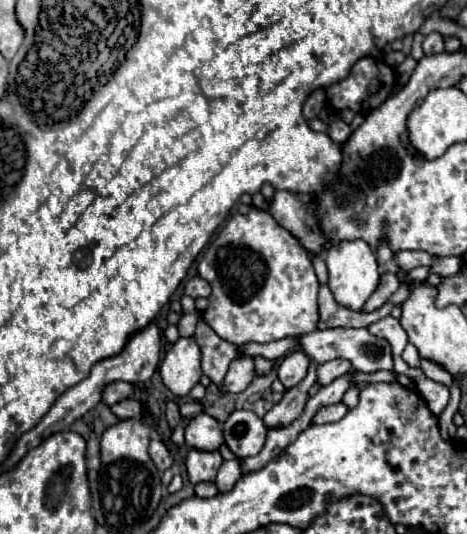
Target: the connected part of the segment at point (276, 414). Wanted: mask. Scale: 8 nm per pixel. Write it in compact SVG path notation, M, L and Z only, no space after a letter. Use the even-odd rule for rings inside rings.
M311 362L309 368L307 368L307 378L301 380L297 386L289 388L281 402L275 404L265 416L263 416L263 422L267 428L271 426L285 426L285 424L291 424L305 408L307 400L309 400L309 388L317 382L317 364Z

